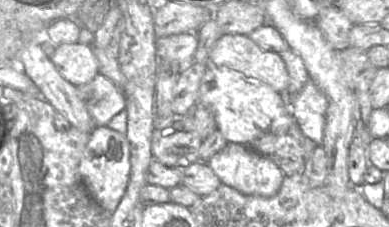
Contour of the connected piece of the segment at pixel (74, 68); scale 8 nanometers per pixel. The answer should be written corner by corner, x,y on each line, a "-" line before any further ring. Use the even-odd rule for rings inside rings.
57,45
50,60
61,76
76,87
90,82
99,74
98,61
90,45

